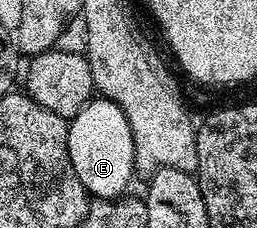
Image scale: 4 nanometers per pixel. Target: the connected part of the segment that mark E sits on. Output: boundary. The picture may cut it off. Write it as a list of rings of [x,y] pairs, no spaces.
[[[101,97],[91,98],[89,103],[76,113],[68,123],[68,157],[72,161],[72,169],[76,169],[76,177],[80,177],[80,185],[84,185],[86,194],[94,199],[116,199],[127,194],[126,186],[130,178],[135,178],[134,146],[132,145],[132,129],[128,129],[128,117],[112,101]]]

